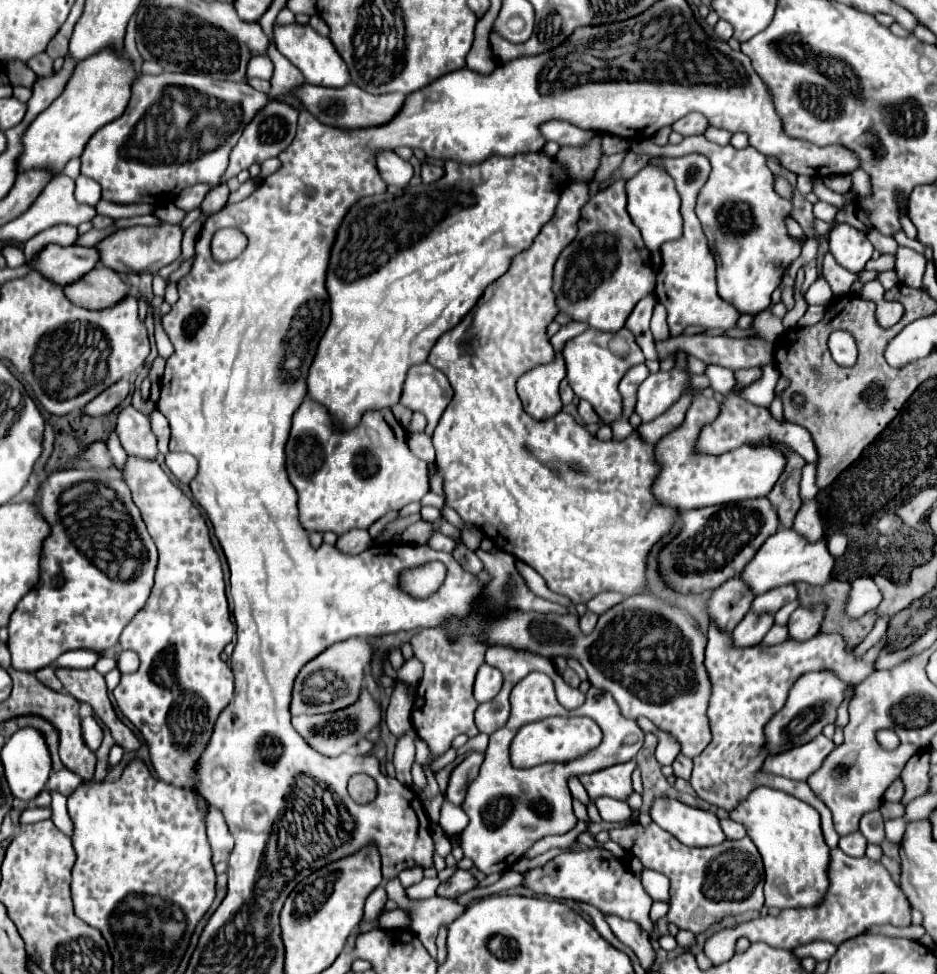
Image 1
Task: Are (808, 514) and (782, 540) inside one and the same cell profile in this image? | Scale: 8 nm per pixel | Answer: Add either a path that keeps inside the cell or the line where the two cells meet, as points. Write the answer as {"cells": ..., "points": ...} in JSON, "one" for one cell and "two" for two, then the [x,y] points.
{"cells":"two","points":[[793,529],[802,538],[805,538],[808,542],[811,543],[820,541],[823,537],[825,537]]}

